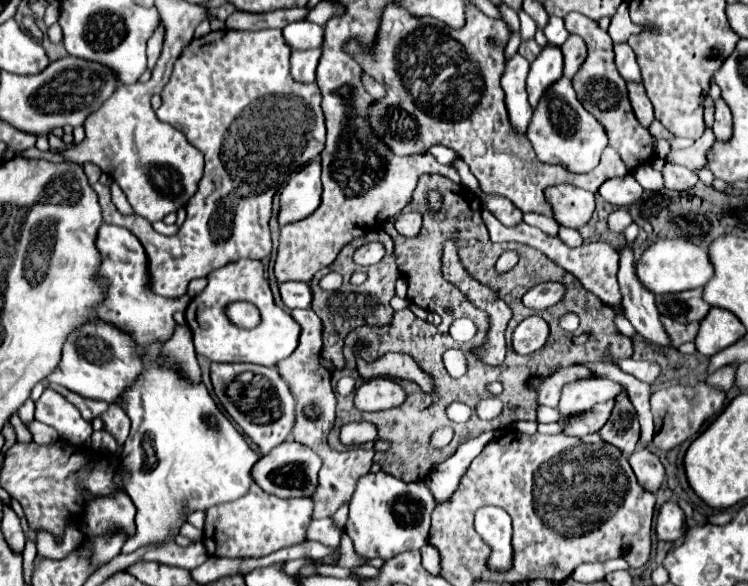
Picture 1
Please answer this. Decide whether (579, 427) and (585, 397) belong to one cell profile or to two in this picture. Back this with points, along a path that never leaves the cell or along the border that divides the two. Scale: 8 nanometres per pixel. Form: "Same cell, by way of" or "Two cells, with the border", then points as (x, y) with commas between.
Two cells, with the border (562, 420), (573, 419), (576, 416), (583, 415), (584, 412), (591, 411), (591, 409), (595, 407), (596, 404), (615, 399)

